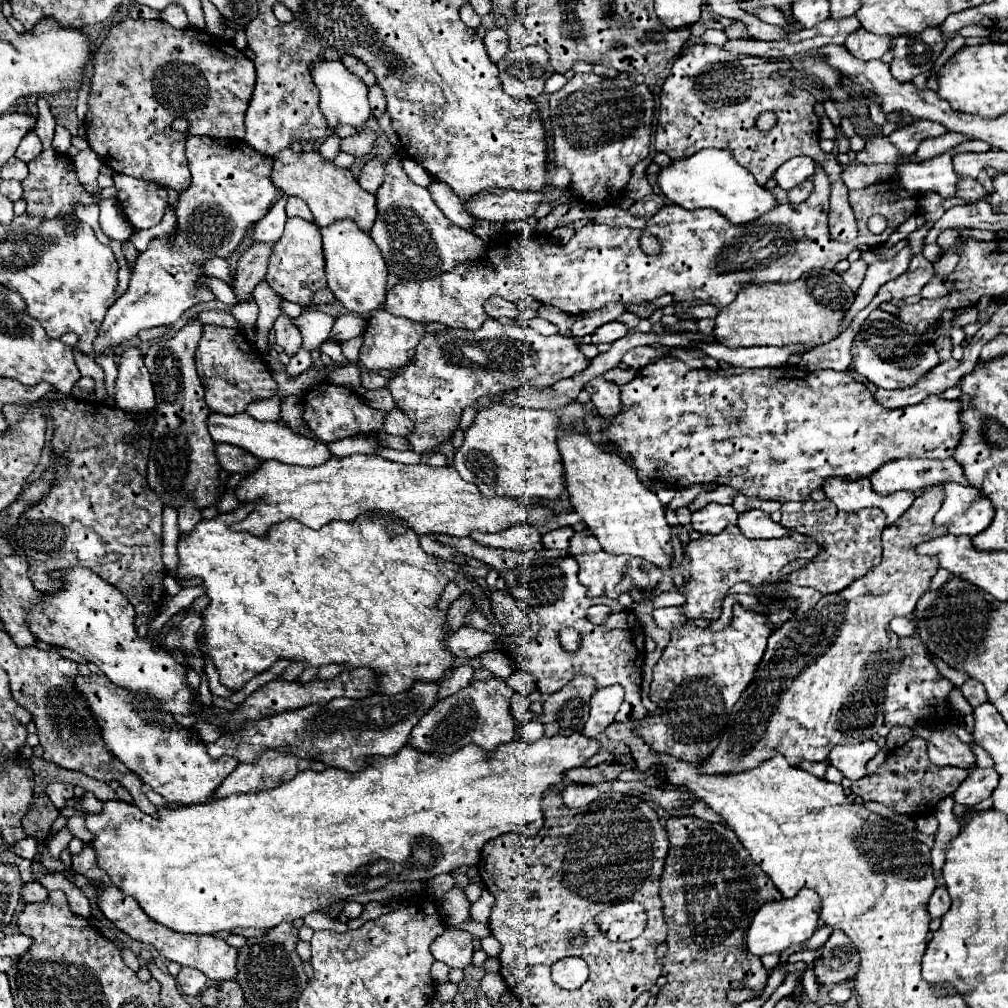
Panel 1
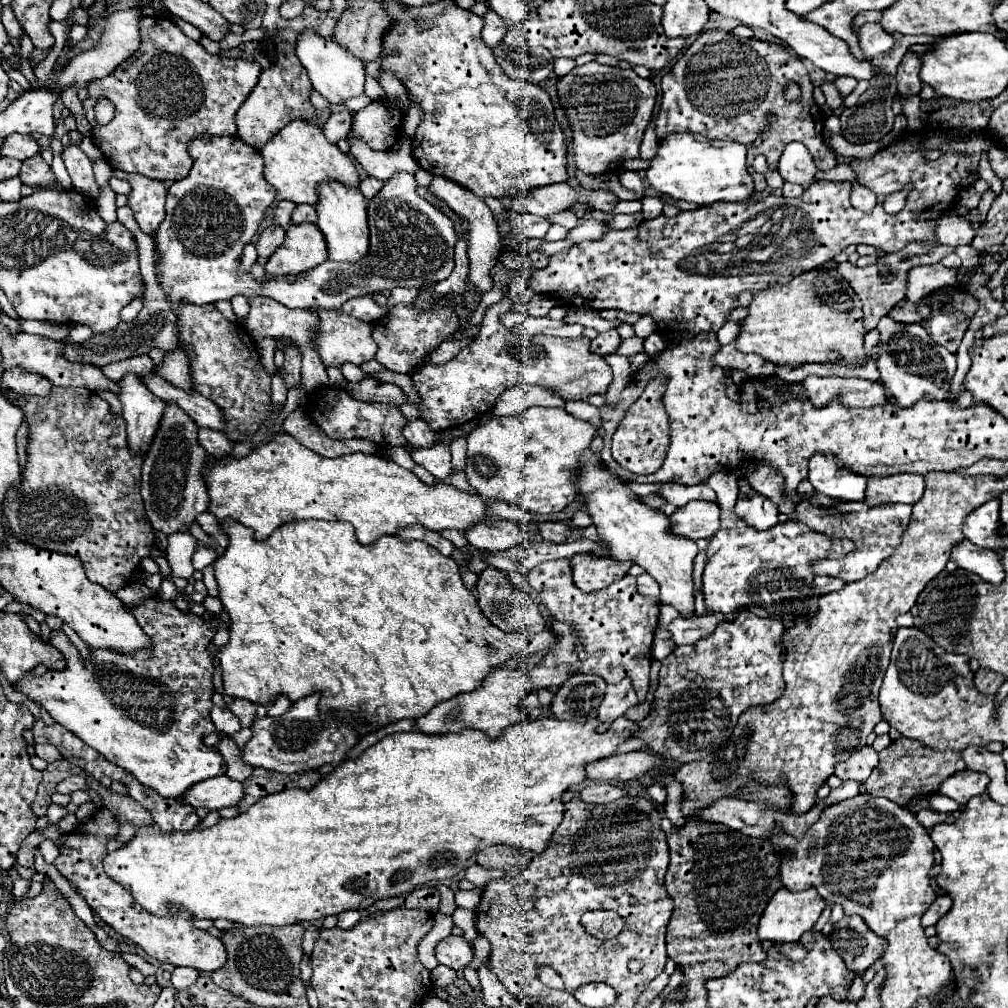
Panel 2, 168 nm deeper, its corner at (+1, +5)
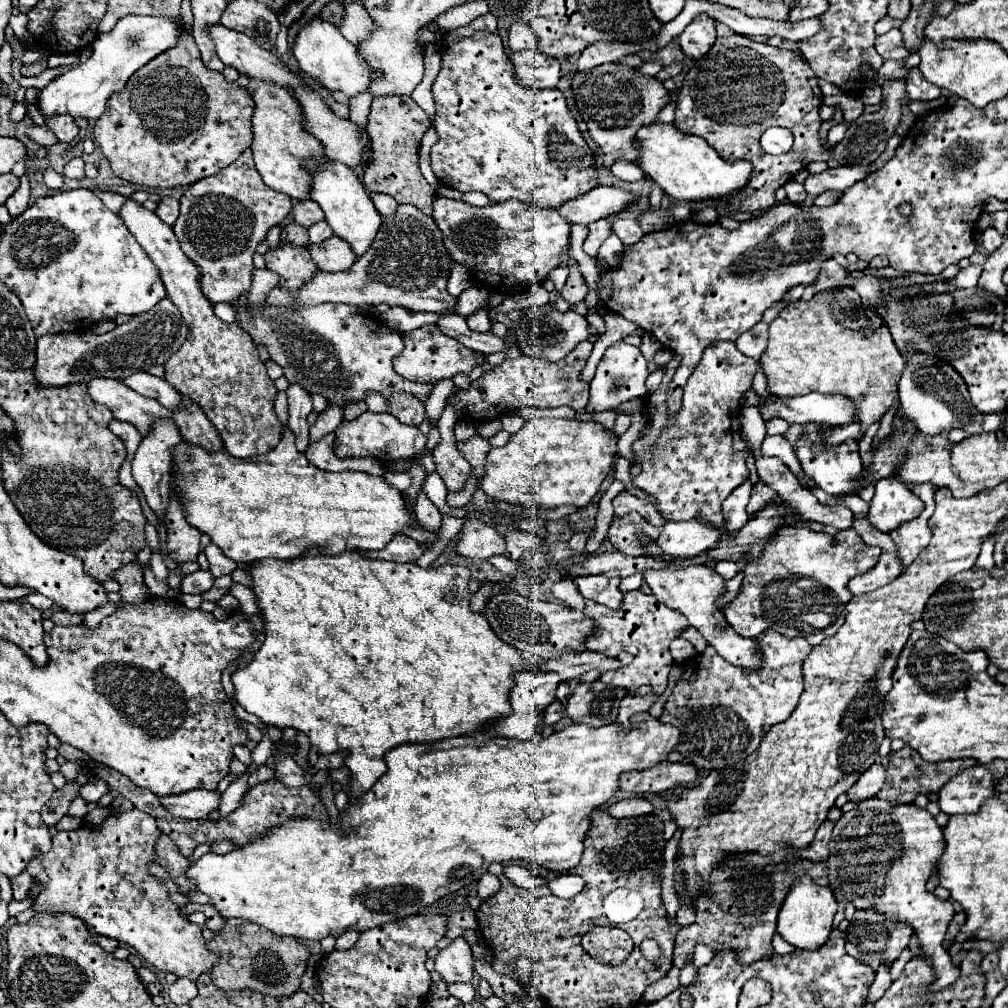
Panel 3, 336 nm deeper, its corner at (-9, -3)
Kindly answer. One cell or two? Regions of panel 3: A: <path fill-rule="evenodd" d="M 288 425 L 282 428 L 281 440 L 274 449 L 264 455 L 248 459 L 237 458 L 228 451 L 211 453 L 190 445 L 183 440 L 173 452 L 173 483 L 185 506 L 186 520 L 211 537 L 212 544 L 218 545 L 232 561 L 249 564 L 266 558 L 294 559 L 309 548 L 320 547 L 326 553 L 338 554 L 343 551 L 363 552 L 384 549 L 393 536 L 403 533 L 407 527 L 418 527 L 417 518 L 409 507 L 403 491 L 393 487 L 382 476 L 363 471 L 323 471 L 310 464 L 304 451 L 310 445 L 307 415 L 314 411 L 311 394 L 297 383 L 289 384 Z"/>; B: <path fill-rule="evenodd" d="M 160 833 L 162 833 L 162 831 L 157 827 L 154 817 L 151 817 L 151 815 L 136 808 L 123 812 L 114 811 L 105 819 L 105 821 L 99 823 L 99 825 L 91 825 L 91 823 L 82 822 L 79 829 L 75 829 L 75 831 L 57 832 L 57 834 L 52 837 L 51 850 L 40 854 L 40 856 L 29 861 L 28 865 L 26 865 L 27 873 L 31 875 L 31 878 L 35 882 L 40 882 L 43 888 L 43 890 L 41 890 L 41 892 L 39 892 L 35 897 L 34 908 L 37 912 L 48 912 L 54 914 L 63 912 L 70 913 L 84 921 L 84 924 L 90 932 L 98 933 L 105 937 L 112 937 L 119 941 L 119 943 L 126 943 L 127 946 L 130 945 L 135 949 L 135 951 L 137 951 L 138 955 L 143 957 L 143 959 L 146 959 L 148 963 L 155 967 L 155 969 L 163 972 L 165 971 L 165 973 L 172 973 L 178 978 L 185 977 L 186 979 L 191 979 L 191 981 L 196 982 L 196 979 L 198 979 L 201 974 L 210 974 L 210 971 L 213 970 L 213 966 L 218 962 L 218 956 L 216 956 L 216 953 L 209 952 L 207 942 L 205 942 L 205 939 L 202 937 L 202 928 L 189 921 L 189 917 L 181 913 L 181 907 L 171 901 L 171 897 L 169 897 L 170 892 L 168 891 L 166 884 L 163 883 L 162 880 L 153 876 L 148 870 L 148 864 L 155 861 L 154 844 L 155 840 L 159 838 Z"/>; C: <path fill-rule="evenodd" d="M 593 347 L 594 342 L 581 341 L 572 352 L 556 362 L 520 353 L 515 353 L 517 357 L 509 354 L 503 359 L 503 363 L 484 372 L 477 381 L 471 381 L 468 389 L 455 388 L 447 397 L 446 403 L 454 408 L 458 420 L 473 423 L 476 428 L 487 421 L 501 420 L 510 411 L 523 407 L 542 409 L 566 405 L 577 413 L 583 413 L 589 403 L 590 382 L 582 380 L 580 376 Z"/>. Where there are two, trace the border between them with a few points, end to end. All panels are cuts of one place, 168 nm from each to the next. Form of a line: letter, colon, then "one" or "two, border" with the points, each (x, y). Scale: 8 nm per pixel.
A: two, border (288, 424), (295, 438), (296, 448), (303, 452)
B: one
C: one

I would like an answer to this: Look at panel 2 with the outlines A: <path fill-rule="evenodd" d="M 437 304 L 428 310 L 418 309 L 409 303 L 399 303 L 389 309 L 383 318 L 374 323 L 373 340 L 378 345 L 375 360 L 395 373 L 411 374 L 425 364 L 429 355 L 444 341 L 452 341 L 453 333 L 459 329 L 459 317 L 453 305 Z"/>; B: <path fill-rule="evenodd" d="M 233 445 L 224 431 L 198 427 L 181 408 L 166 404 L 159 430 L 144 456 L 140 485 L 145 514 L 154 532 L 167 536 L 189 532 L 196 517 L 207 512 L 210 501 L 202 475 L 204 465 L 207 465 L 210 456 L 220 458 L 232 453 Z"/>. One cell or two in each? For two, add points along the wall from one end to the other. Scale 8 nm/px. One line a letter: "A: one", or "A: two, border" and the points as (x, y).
A: one
B: two, border (198, 427), (195, 432), (196, 439), (210, 455)

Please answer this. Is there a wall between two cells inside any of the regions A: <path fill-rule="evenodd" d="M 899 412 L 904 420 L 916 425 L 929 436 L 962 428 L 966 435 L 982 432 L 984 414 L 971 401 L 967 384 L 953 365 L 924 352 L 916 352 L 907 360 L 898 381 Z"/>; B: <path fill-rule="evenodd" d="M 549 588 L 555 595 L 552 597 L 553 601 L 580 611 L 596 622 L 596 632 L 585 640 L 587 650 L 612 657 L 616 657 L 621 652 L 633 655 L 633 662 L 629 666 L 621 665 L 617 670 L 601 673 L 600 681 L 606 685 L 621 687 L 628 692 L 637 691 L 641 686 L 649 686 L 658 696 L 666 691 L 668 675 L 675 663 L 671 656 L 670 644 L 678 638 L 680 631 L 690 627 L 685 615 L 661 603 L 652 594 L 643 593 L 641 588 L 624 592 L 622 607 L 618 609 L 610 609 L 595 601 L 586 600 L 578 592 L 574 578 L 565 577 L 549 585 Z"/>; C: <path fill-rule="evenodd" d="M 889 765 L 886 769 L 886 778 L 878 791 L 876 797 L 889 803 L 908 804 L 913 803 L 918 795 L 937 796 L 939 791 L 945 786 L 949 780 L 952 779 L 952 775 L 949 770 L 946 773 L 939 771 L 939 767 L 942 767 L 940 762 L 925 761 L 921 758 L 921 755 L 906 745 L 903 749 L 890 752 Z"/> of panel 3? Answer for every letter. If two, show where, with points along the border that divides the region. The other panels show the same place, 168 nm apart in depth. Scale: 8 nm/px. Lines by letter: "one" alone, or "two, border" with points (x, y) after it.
A: one
B: one
C: one

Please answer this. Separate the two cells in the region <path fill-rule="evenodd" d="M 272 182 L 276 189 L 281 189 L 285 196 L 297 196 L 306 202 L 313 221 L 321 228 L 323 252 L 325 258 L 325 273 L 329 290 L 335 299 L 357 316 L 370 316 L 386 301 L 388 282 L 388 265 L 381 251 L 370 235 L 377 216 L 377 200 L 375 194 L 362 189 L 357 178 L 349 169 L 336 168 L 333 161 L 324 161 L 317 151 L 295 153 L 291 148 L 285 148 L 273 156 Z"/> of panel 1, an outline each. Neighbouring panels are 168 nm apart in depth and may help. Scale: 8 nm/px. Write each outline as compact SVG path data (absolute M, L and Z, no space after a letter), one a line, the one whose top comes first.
M285 148L273 156L272 182L285 196L297 196L306 202L313 221L319 228L330 226L340 220L354 222L358 229L370 235L377 216L375 194L362 189L357 178L349 169L336 168L333 161L324 161L317 151L295 153Z
M340 220L320 230L323 239L325 273L329 290L335 299L357 316L370 316L386 301L388 265L381 251L369 234L365 234L354 222Z

